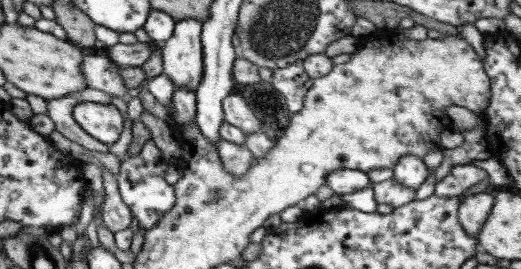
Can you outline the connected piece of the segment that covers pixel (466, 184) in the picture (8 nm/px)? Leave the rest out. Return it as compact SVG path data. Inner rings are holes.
M472 164L453 166L444 178L434 185L433 194L442 198L457 197L486 177L488 176L484 170L476 168Z

